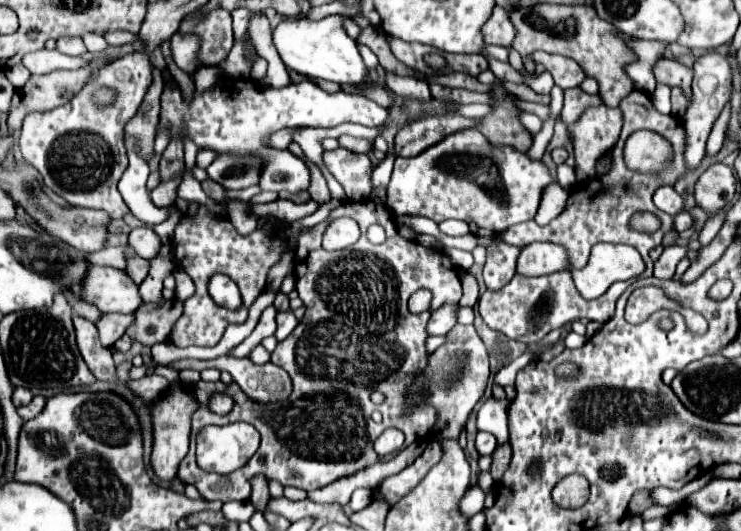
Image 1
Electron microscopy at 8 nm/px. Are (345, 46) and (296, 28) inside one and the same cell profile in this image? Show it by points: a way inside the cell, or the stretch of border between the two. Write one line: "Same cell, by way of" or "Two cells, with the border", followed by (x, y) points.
Same cell, by way of (320, 39)

